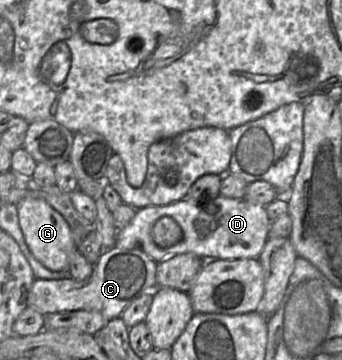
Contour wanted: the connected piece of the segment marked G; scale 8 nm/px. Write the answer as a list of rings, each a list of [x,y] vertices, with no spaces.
[[[25,198],[16,205],[20,228],[34,258],[51,271],[68,271],[69,253],[77,248],[67,221],[43,199]]]

